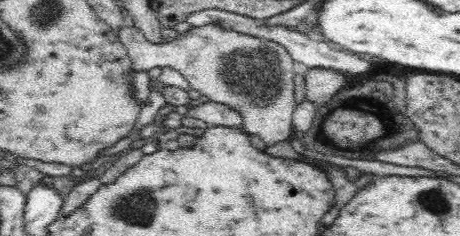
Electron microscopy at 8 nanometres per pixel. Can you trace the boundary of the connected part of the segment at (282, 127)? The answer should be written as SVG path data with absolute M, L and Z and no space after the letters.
M207 25L203 28L192 27L188 33L180 33L171 42L152 44L143 37L135 26L123 26L116 30L117 39L123 44L127 55L132 61L133 71L148 72L153 68L169 67L179 71L189 82L192 89L197 90L214 102L228 104L238 111L241 117L241 130L246 134L259 136L267 146L281 141L292 140L294 133L293 110L296 102L296 80L303 64L293 61L287 52L275 42L259 40L257 36L247 35L239 31L231 31L217 26Z

